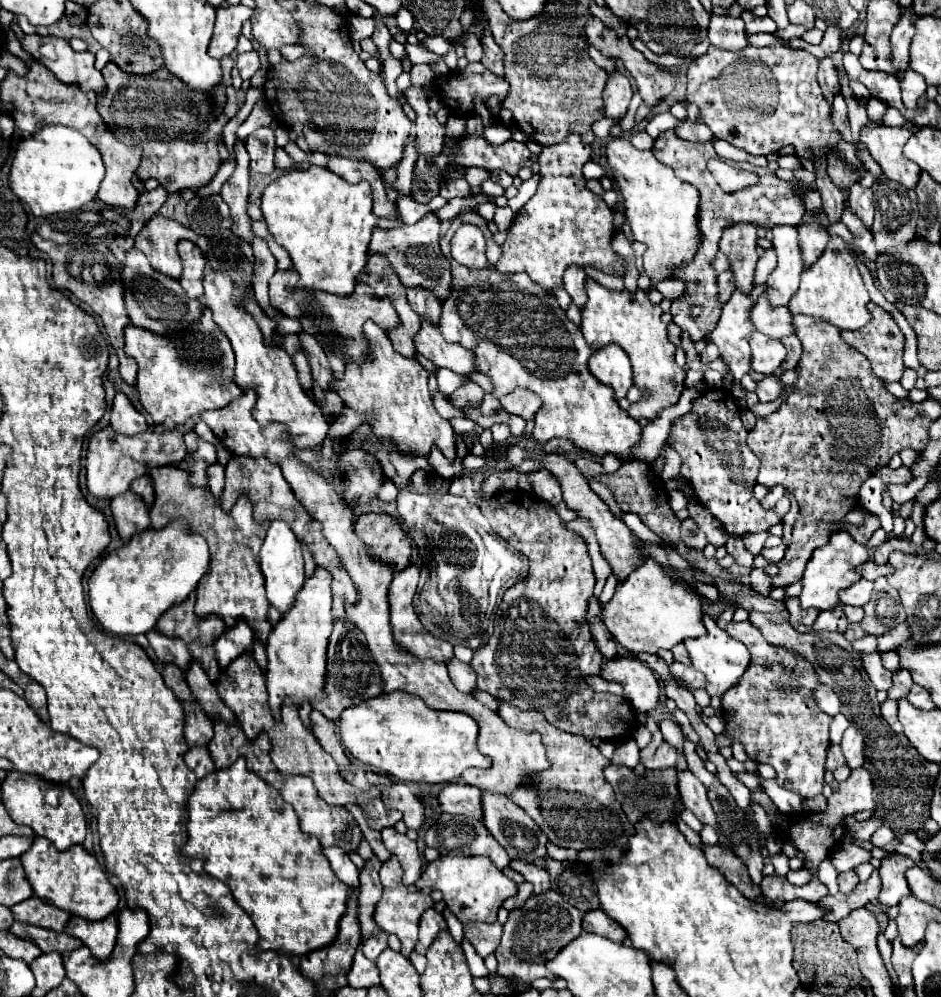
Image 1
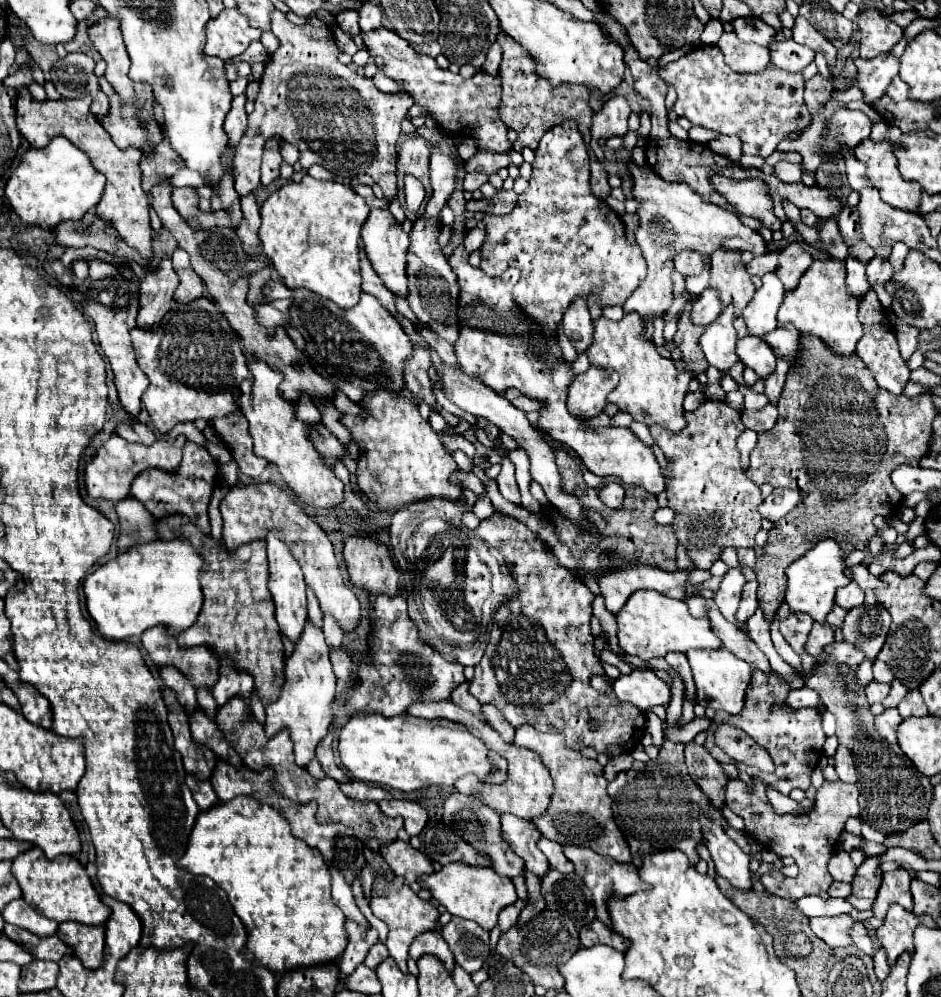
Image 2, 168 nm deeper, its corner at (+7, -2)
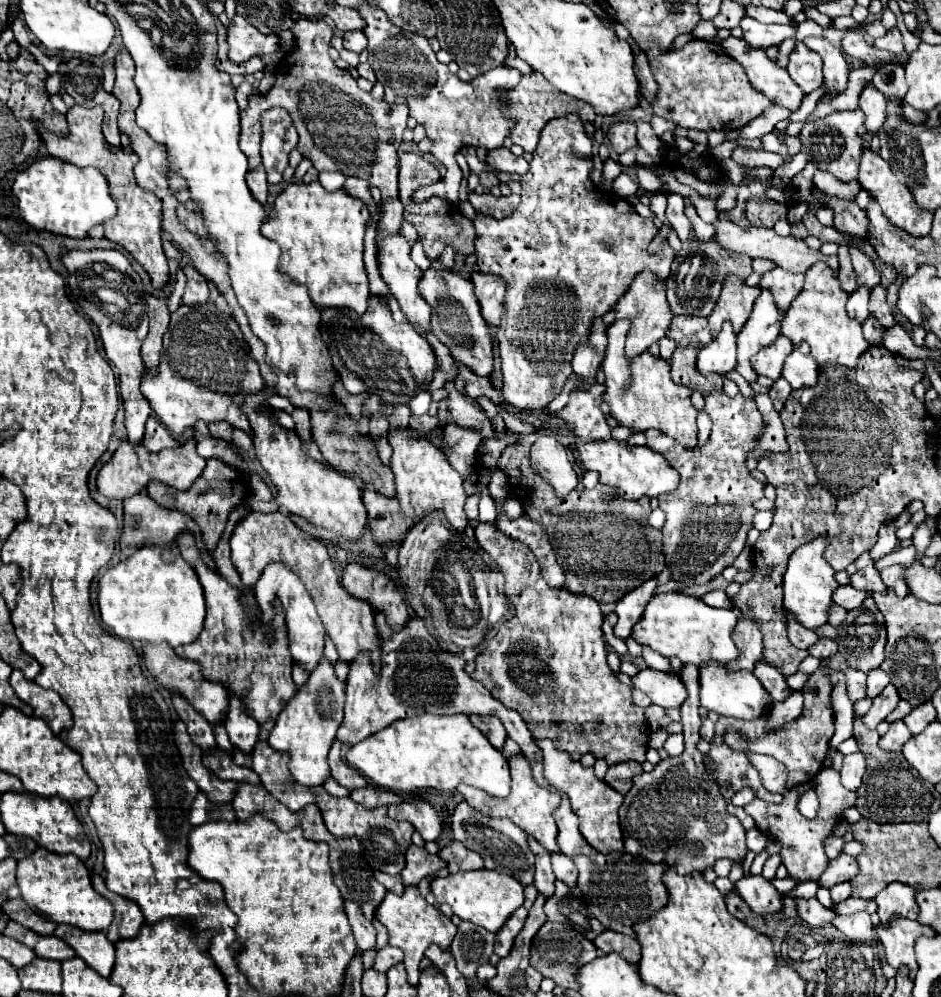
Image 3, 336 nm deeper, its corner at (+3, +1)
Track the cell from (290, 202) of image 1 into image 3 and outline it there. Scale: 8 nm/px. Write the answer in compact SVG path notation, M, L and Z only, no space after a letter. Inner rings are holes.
M320 182L312 184L290 184L274 202L274 208L262 226L262 234L268 240L274 240L280 250L280 270L288 274L294 282L304 284L310 292L312 302L318 308L350 308L356 310L358 314L366 312L368 298L370 298L370 288L368 288L368 274L364 268L364 230L370 220L368 206L344 194L344 190L328 192L320 186Z

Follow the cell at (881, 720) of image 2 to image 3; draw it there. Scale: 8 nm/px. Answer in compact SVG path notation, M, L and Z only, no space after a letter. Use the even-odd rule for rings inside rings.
M898 720L898 722L892 722L888 734L880 738L880 748L886 752L900 752L906 740L910 740L910 730L902 720Z

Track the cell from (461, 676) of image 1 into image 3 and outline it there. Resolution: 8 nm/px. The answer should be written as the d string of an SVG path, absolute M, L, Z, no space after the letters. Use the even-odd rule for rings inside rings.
M470 716L470 722L490 740L490 744L498 750L502 750L504 740L506 740L506 730L498 718L488 718L488 716Z

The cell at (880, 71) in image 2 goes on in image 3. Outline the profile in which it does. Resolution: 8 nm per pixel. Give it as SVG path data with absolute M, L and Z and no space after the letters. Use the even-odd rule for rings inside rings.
M874 84L866 86L860 94L860 108L866 114L866 122L864 126L868 128L868 134L878 134L878 130L884 124L886 118L886 98L882 92L878 92L878 88L874 88Z

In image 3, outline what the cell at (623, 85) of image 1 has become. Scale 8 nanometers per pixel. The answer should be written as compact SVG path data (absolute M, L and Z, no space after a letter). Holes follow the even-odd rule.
M618 122L608 130L608 140L616 154L622 154L634 146L638 146L636 140L636 124L634 122Z

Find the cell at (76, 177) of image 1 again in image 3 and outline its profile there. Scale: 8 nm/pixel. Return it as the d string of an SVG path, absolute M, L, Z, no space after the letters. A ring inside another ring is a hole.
M60 158L36 160L26 170L18 172L12 194L18 198L18 210L26 224L68 238L84 240L94 226L116 216L116 202L108 192L104 174L96 168L72 166Z

